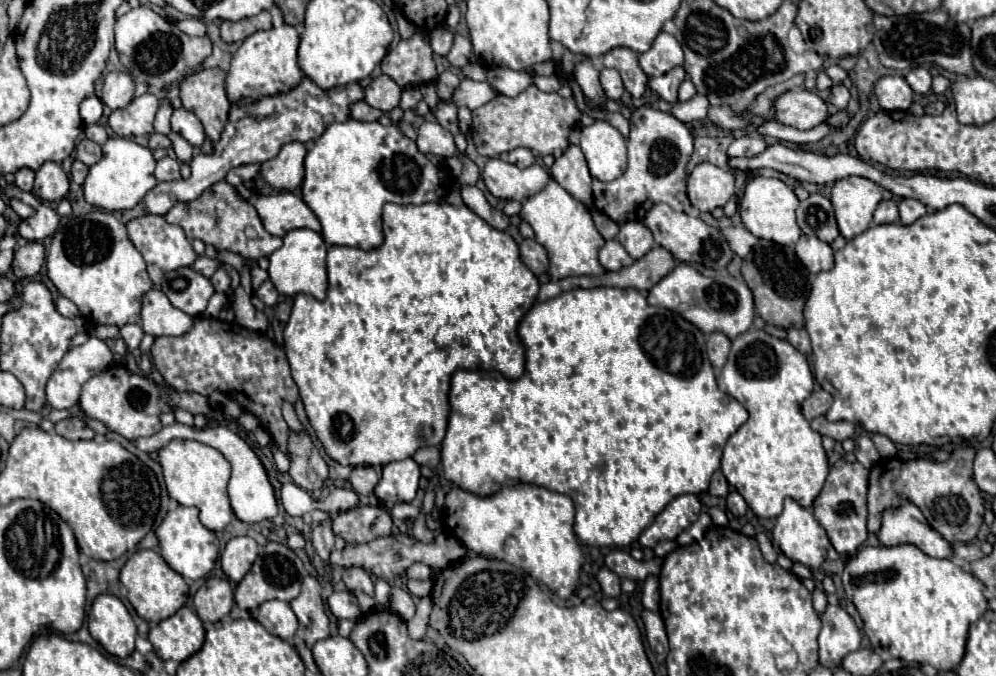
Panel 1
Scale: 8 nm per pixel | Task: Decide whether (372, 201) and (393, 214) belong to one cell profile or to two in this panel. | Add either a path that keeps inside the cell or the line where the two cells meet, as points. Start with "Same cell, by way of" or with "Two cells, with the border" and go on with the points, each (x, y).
Two cells, with the border (329, 246), (359, 247), (364, 249), (364, 251), (377, 249), (383, 243), (381, 216), (386, 203), (421, 205), (444, 199)

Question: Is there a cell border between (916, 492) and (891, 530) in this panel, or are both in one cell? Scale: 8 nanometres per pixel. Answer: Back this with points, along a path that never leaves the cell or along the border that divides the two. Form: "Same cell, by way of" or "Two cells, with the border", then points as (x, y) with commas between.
Two cells, with the border (877, 534), (881, 527), (884, 509), (899, 506), (902, 499), (915, 503), (924, 514), (931, 528), (938, 532)

